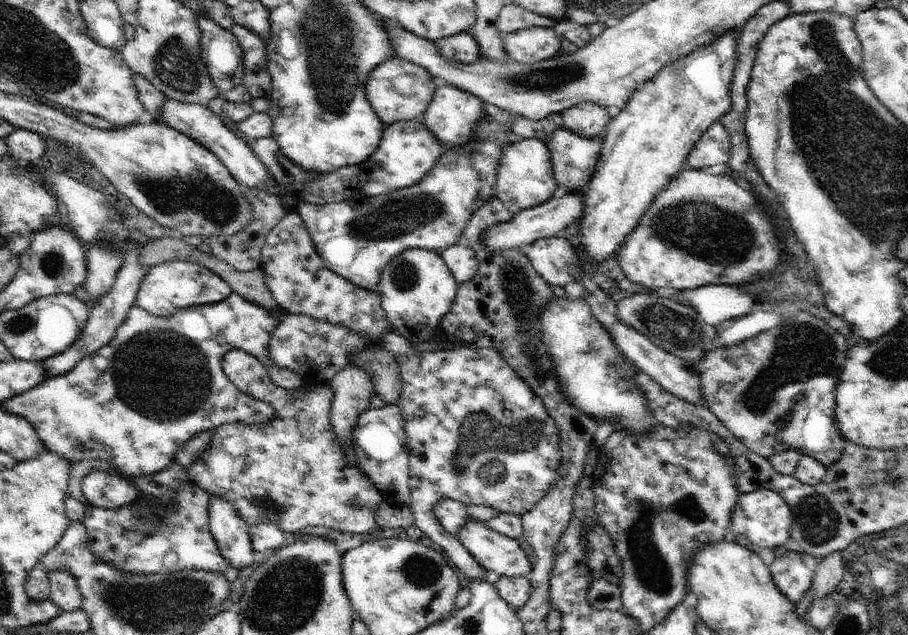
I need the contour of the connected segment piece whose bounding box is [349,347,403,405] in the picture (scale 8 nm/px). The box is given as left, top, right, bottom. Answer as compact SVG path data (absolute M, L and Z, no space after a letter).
M386 348L356 353L349 363L366 367L373 374L375 394L384 399L388 405L396 403L402 394L403 384L399 371L399 360Z

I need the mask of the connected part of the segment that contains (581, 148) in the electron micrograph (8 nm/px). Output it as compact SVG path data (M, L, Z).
M564 128L558 129L551 136L551 139L546 144L551 150L554 178L558 186L564 186L564 189L560 189L560 193L585 192L585 188L594 174L596 163L600 158L605 136L606 134L596 138L584 138Z

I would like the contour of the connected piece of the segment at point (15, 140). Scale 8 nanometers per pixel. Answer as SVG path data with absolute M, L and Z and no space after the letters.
M17 128L4 140L11 156L26 164L36 164L49 148L45 137L30 129Z

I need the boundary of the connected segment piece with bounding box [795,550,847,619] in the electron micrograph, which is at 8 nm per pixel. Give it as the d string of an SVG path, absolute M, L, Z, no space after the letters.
M836 550L827 557L819 560L812 586L803 596L803 599L797 604L795 611L798 613L798 616L806 619L807 610L814 600L834 593L836 586L840 584L840 580L842 580L842 576L844 576L846 570L842 550Z

